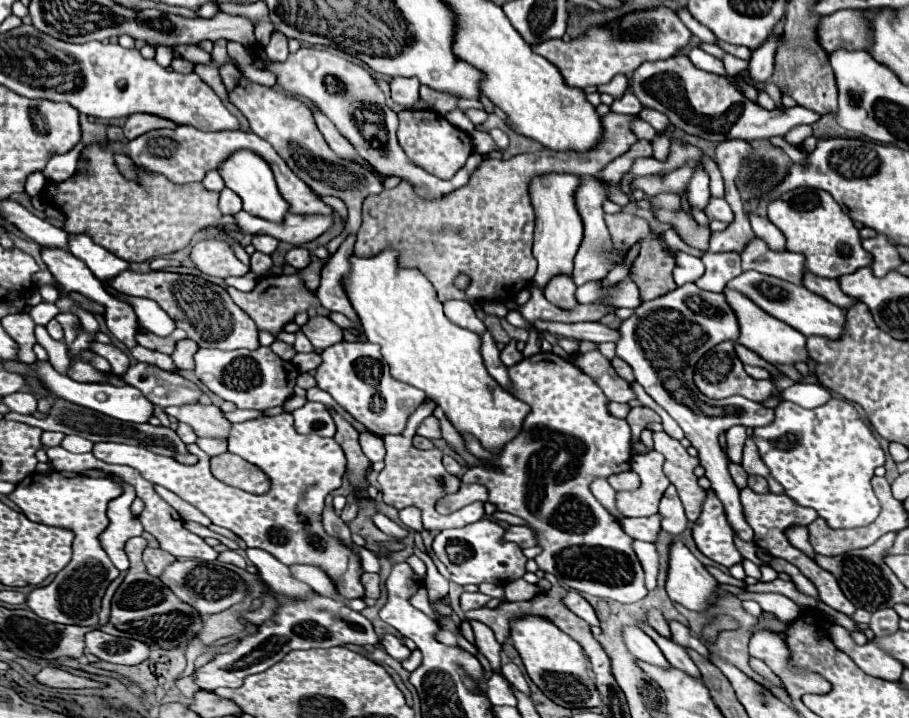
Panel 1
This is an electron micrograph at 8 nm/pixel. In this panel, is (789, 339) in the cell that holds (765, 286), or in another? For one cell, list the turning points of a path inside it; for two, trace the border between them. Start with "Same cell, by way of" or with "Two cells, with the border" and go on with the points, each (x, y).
Two cells, with the border (727, 287), (745, 294), (759, 308), (768, 312), (777, 320), (788, 324), (791, 328), (798, 330), (806, 337)

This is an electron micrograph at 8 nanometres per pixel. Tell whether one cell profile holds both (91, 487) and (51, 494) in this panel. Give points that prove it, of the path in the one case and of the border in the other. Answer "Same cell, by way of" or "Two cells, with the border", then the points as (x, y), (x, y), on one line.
Same cell, by way of (86, 492)

